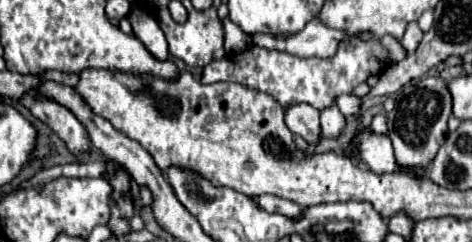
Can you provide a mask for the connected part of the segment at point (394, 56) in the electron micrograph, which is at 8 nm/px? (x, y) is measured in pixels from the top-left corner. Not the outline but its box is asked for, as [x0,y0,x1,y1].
[380,35,408,63]

